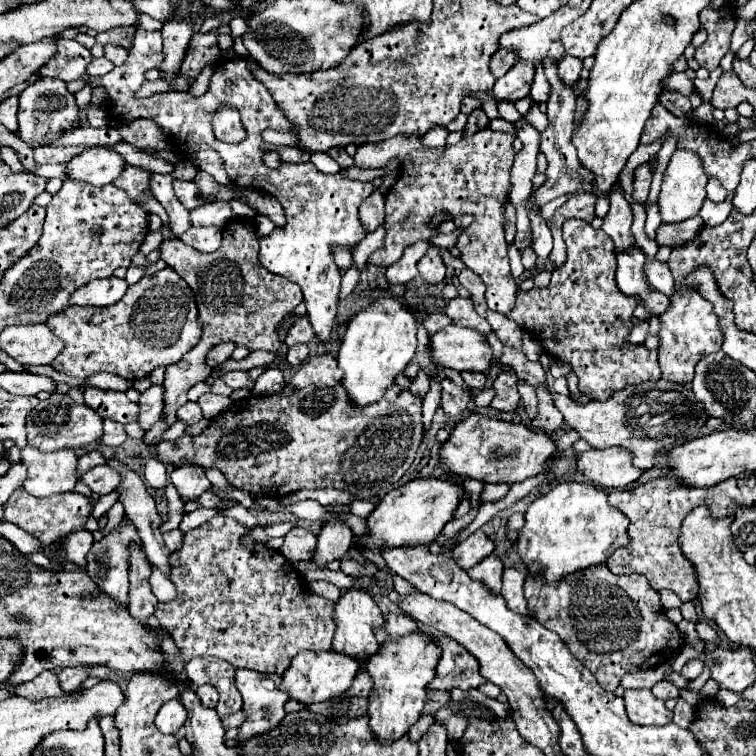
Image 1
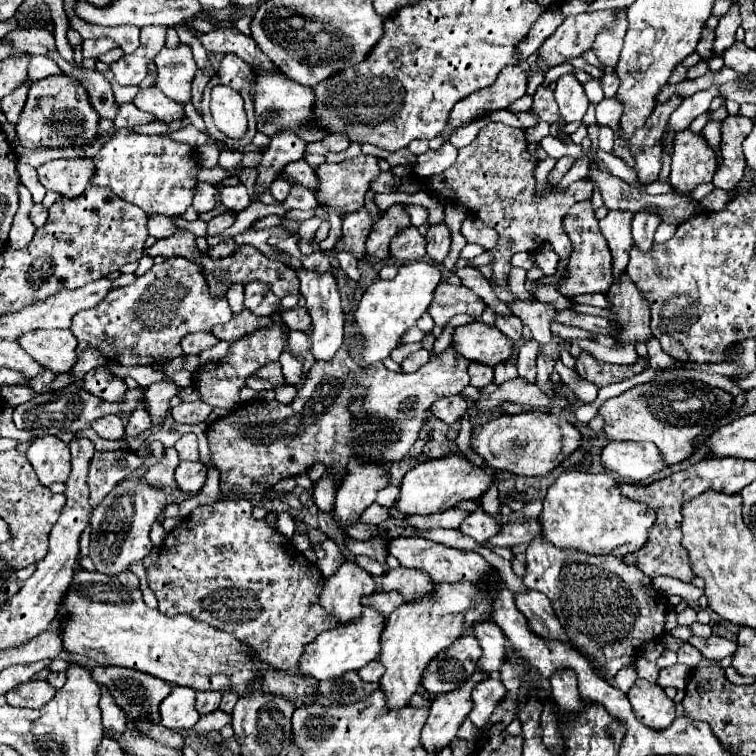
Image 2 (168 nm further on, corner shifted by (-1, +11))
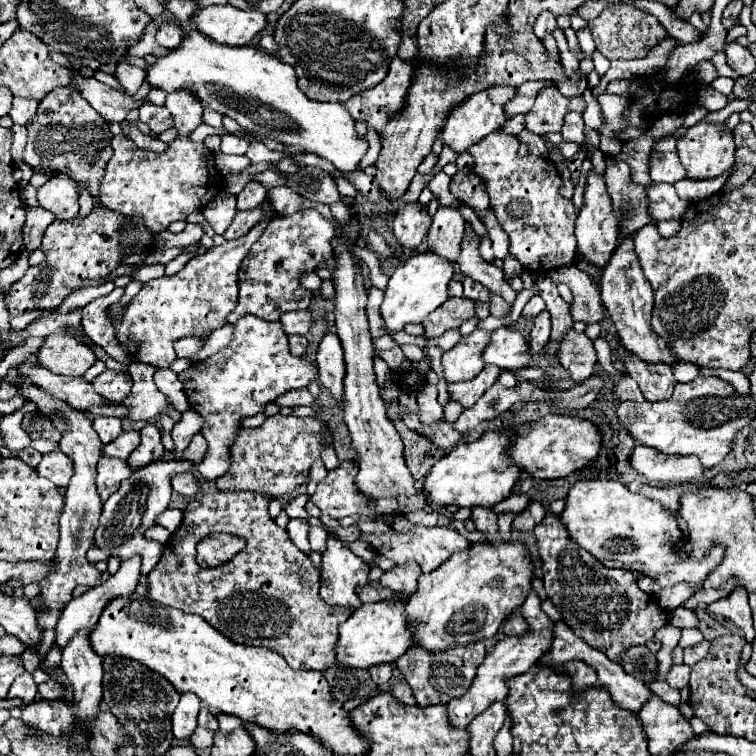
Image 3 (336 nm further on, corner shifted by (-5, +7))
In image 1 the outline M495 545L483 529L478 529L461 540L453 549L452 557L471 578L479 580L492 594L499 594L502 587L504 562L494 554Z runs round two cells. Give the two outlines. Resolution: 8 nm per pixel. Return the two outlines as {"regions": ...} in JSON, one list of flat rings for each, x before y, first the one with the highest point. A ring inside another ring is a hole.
{"regions":[[[478,529,456,544,452,557,457,564,461,565,461,568,468,571,469,568,494,553,494,549,493,541,486,536,486,533,483,533,483,529]],[[492,553,481,562,475,564,468,570,471,578,479,580,489,588,492,594,499,594,502,587,502,575,504,571,504,562,501,557]]]}

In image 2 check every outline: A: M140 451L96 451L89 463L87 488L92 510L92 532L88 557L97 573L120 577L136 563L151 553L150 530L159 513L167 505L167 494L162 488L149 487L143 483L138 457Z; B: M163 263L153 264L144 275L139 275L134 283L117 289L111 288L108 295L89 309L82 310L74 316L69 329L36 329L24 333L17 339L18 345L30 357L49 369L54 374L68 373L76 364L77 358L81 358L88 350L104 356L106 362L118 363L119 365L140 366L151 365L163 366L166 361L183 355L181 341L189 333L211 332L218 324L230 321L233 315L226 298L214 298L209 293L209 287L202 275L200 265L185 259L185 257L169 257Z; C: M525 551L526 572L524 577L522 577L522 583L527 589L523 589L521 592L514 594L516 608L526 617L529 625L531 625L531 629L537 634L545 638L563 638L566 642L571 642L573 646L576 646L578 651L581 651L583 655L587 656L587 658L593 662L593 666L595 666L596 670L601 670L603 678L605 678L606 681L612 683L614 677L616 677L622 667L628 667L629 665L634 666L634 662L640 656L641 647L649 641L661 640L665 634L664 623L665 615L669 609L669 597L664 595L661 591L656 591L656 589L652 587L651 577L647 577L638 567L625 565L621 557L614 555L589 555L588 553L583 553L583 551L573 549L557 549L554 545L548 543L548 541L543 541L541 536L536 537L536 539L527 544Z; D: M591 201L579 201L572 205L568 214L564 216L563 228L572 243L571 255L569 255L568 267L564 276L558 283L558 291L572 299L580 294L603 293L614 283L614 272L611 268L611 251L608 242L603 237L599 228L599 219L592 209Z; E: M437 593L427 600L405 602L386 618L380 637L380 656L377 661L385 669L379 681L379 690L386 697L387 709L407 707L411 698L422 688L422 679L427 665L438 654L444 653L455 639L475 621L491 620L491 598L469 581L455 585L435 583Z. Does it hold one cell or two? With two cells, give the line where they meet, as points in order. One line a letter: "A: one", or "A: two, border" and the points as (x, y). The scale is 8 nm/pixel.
A: two, border (139, 471), (136, 470), (122, 479), (92, 510)
B: two, border (69, 329), (76, 339), (75, 353), (77, 357)
C: two, border (527, 589), (537, 590), (549, 600), (553, 612), (557, 616), (569, 641)
D: one
E: one

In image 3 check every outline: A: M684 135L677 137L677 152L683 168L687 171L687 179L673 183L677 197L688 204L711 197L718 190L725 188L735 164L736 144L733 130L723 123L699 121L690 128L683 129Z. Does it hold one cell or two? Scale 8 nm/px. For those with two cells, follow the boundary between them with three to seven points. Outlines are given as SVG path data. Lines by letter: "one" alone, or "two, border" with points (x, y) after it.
A: two, border (729, 171), (724, 171), (709, 178), (687, 178)

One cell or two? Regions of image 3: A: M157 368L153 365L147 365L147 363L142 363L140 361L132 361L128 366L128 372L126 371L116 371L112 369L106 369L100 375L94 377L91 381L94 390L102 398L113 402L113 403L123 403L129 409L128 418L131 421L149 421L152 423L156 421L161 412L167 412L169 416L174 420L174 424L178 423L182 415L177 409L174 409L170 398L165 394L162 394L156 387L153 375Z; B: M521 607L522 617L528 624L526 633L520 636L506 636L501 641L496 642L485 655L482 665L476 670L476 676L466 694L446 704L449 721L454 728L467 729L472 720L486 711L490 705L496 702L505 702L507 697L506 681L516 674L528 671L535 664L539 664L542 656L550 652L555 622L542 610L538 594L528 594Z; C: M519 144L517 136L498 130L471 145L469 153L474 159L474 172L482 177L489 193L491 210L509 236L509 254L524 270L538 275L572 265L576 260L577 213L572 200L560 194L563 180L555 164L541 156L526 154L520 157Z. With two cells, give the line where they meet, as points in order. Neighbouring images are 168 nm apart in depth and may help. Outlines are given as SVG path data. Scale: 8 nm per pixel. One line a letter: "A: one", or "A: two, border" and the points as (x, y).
A: two, border (128, 371), (132, 384), (123, 402)
B: one
C: one

